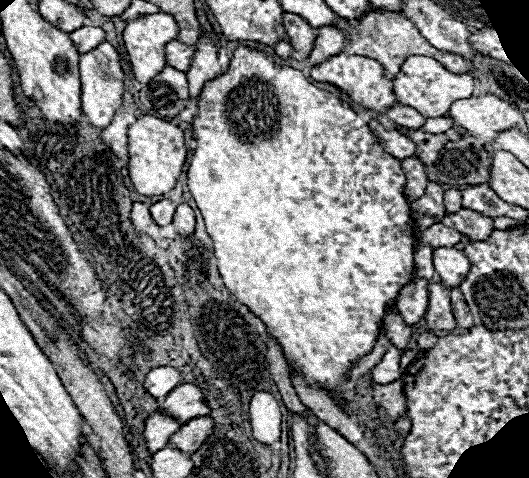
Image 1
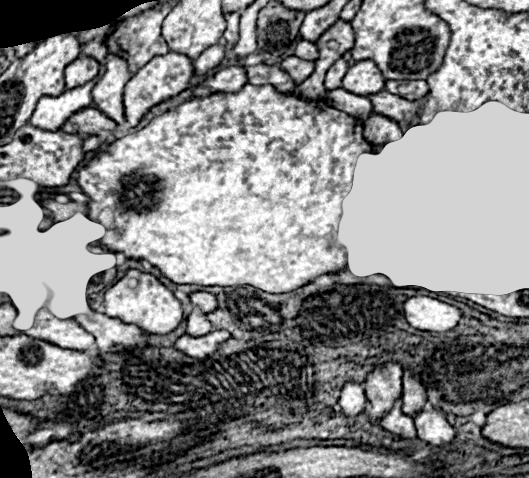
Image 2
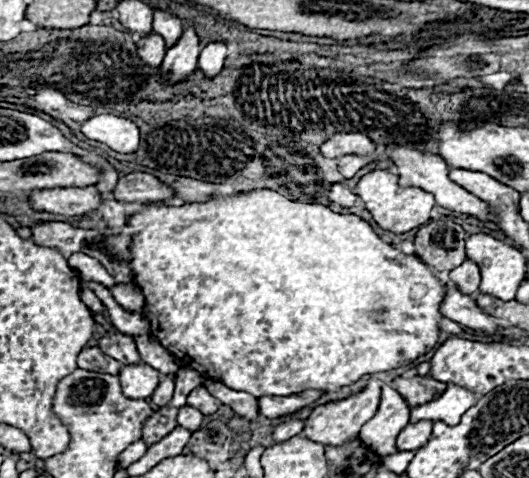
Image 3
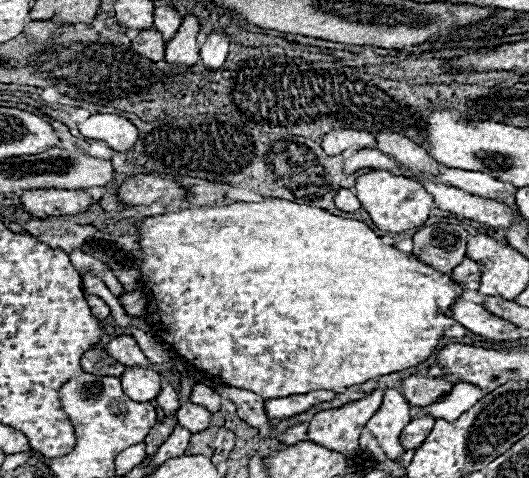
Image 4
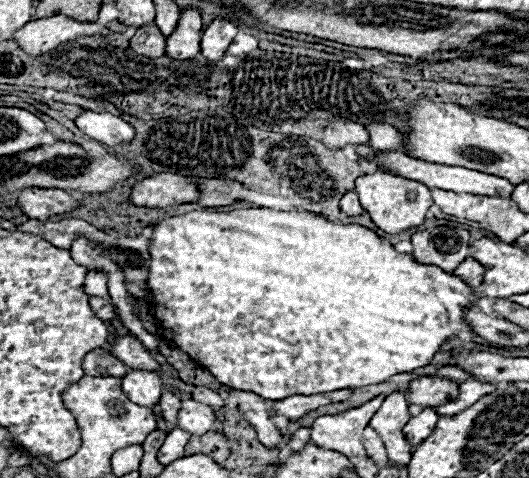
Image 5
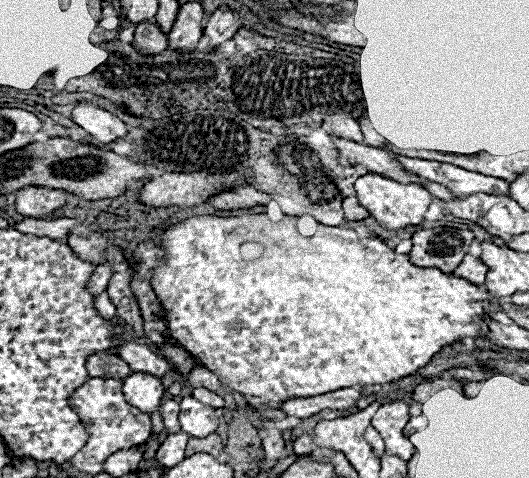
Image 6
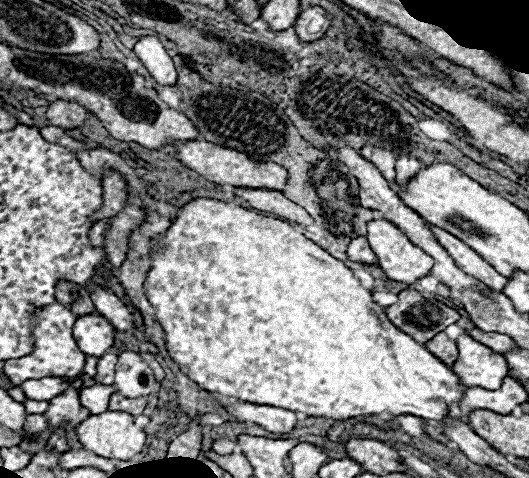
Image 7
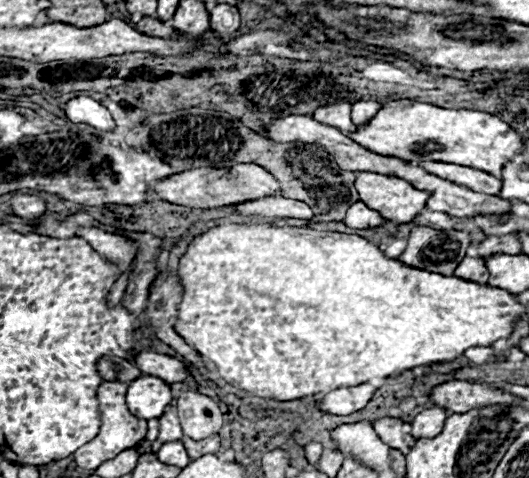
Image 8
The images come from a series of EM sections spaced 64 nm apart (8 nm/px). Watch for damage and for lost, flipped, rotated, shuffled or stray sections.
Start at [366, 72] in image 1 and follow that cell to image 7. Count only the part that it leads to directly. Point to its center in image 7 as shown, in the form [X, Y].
[266, 456]

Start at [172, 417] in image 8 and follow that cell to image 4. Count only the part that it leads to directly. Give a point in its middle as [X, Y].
[167, 399]

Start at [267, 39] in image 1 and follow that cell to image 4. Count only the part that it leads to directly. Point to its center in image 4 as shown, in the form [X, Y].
[488, 369]

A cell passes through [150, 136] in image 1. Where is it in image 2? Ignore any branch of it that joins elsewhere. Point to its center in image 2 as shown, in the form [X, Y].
[138, 298]

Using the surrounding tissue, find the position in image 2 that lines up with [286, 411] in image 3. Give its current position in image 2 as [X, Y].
[210, 75]

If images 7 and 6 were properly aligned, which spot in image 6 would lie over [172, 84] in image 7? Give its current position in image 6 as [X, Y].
[118, 133]

